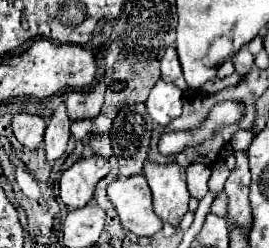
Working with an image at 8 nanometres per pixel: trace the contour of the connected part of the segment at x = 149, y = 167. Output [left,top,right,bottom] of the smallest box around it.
[143,161,189,227]

